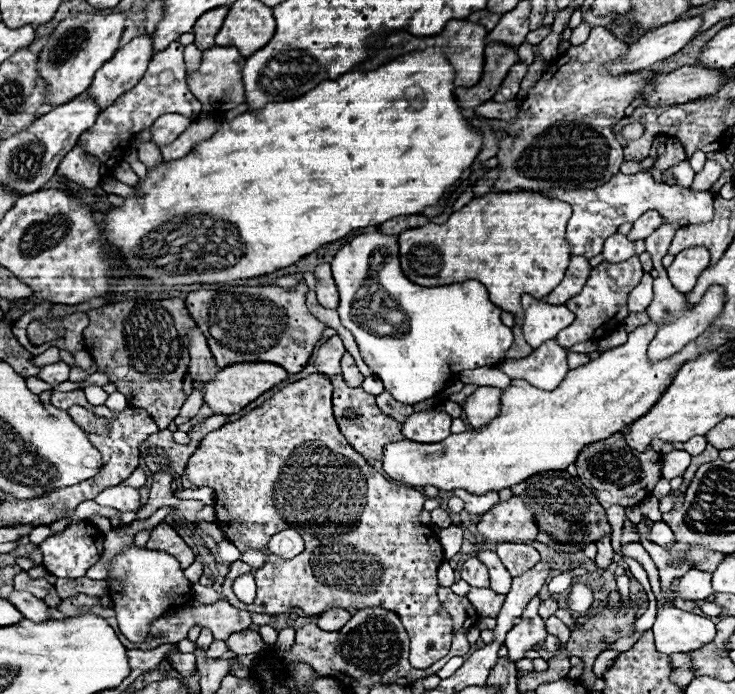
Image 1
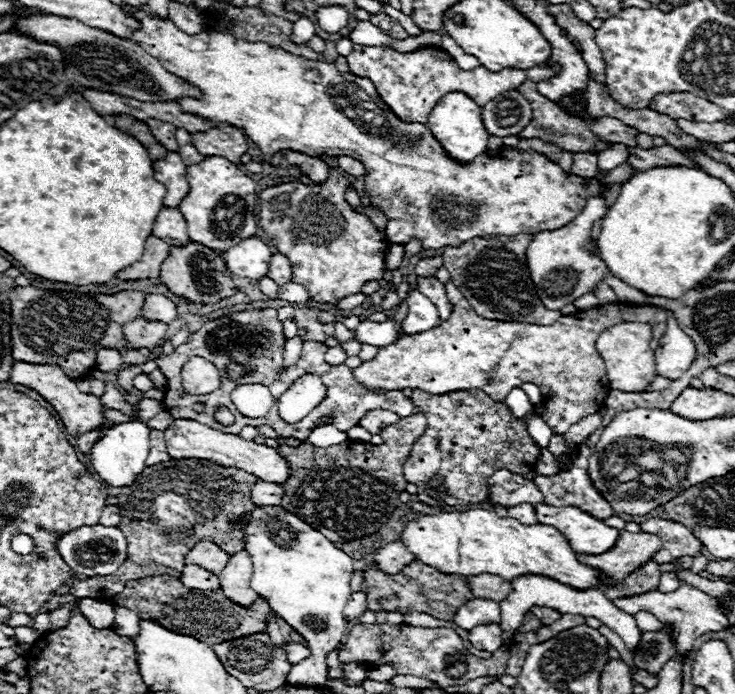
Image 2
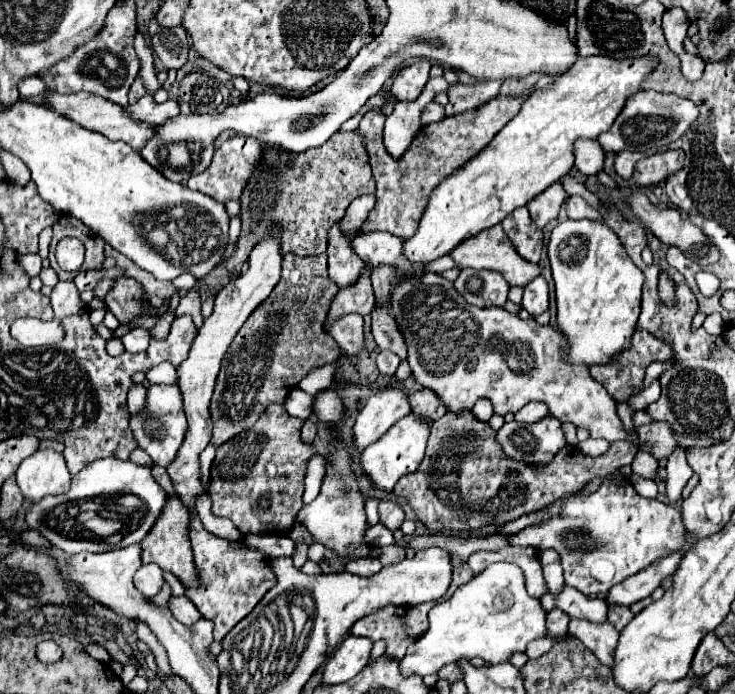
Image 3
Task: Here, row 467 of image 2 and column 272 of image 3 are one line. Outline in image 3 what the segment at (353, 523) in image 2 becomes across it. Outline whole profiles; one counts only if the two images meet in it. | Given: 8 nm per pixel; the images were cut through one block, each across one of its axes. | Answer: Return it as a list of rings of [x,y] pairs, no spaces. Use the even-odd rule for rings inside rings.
[[[290,252],[284,256],[280,282],[270,298],[244,322],[222,360],[222,370],[210,402],[210,416],[214,422],[212,444],[216,448],[238,432],[254,426],[272,402],[284,404],[288,392],[310,368],[334,362],[342,354],[336,342],[322,330],[336,292],[338,286],[328,278],[326,252],[320,256],[296,256]]]

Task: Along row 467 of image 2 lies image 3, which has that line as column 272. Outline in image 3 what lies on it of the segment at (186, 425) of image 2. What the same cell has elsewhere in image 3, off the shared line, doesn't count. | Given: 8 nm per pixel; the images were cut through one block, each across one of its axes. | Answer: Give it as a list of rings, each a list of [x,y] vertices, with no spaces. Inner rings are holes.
[[[274,226],[272,232],[268,232],[250,252],[248,258],[248,272],[242,274],[236,282],[228,284],[226,288],[222,288],[214,300],[214,312],[210,318],[204,320],[202,328],[198,330],[198,336],[190,348],[188,358],[176,368],[178,370],[178,388],[184,396],[184,412],[188,418],[188,434],[186,440],[176,456],[176,460],[166,468],[172,484],[176,488],[176,494],[180,496],[180,500],[184,502],[184,506],[194,506],[194,496],[202,494],[202,484],[200,484],[200,466],[198,466],[198,456],[200,452],[208,446],[210,436],[212,436],[212,420],[210,420],[210,412],[208,412],[208,404],[210,404],[210,396],[214,392],[214,382],[220,370],[220,362],[230,346],[230,342],[234,340],[234,336],[238,334],[238,330],[242,328],[242,324],[246,322],[246,318],[252,314],[252,310],[264,302],[270,292],[274,290],[274,286],[280,280],[280,268],[282,268],[282,252],[280,252],[280,234],[282,228]]]

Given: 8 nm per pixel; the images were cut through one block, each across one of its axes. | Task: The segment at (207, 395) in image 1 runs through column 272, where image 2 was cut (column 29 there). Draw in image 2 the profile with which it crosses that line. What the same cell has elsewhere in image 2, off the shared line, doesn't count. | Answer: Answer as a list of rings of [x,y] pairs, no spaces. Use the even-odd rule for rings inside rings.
[[[14,362],[12,364],[12,372],[10,372],[10,380],[14,384],[24,384],[32,390],[38,390],[38,394],[48,400],[56,412],[60,414],[68,434],[78,436],[78,434],[86,434],[88,430],[96,430],[104,424],[104,406],[100,404],[100,398],[94,394],[84,394],[78,390],[78,386],[72,382],[72,378],[68,378],[60,366],[42,366],[42,364],[26,364],[26,362]]]

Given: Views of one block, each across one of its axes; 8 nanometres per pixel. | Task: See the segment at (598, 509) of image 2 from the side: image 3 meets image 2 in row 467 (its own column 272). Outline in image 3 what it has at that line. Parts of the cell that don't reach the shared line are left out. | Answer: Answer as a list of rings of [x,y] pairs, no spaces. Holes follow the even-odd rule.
[[[198,516],[190,522],[190,540],[194,562],[200,570],[200,586],[186,590],[186,596],[196,604],[204,618],[214,620],[214,638],[220,642],[242,618],[252,612],[262,596],[276,586],[276,576],[264,554],[246,548],[244,542],[230,542],[206,532]]]

